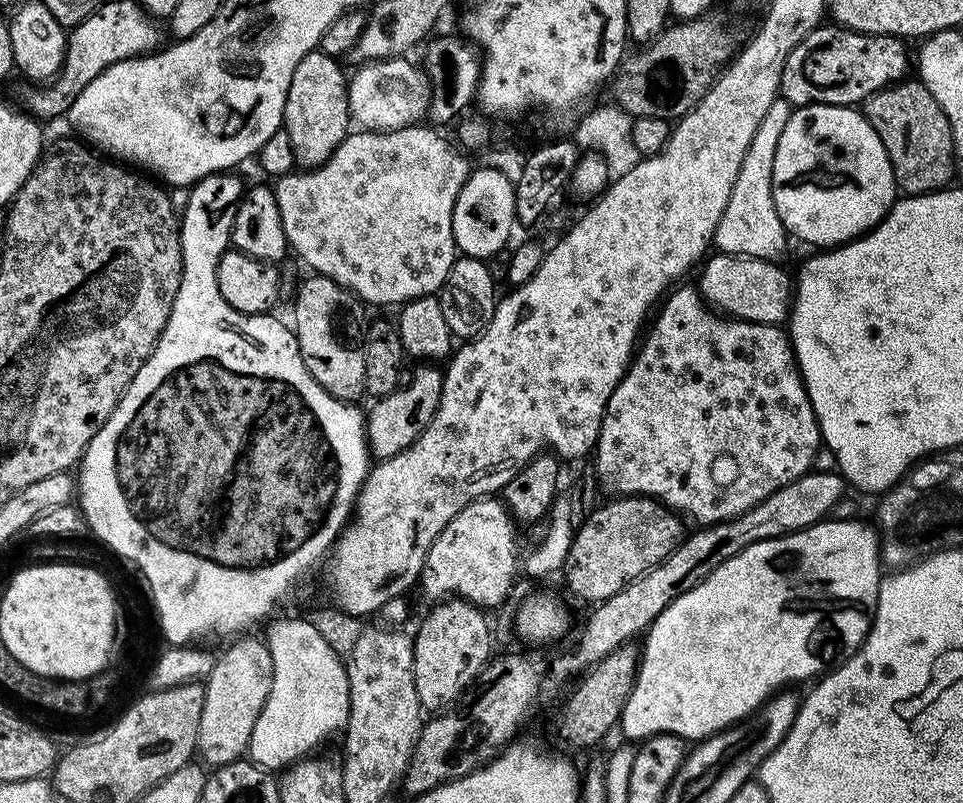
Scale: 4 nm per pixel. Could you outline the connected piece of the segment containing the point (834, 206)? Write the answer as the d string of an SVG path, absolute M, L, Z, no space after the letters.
M842 105L797 107L778 139L773 166L773 202L789 237L797 236L820 250L835 248L876 227L898 199L890 158L863 111Z

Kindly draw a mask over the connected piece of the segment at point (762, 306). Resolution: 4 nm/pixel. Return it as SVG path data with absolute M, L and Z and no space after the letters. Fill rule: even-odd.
M712 255L703 261L699 269L698 291L715 311L729 318L748 320L752 324L780 326L789 319L794 299L794 280L779 268L779 263L758 257Z

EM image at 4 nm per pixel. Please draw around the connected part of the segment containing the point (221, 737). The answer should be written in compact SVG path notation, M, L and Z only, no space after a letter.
M256 634L233 639L229 643L232 645L215 657L216 664L206 677L202 722L198 722L196 739L199 759L205 765L219 766L241 759L248 751L254 724L266 706L271 679L274 678L273 663L265 641L259 635L252 635Z

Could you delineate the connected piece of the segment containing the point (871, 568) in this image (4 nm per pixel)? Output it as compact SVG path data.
M825 518L819 524L812 524L801 532L792 532L789 536L779 536L773 540L746 546L746 550L734 554L734 558L722 562L722 566L718 566L711 572L697 588L684 592L670 606L666 606L662 614L658 614L658 618L643 637L636 684L620 715L619 731L624 731L629 736L629 741L643 742L648 737L657 736L663 732L680 736L686 742L706 740L709 736L715 736L718 732L739 725L736 724L739 720L747 721L749 717L759 712L765 702L772 699L777 692L789 686L796 686L792 684L798 683L799 680L811 681L843 664L844 661L852 659L854 653L864 644L872 628L872 621L876 618L876 603L882 579L880 538L877 529L871 523L868 525L860 520L832 519Z

